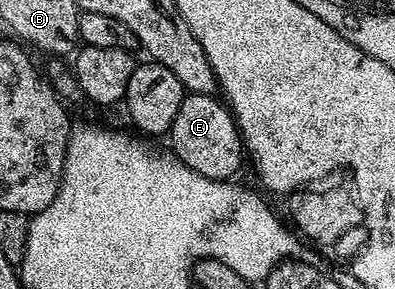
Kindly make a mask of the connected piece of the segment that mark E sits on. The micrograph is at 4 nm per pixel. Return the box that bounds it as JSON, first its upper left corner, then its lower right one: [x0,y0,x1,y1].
[168,92,244,181]

